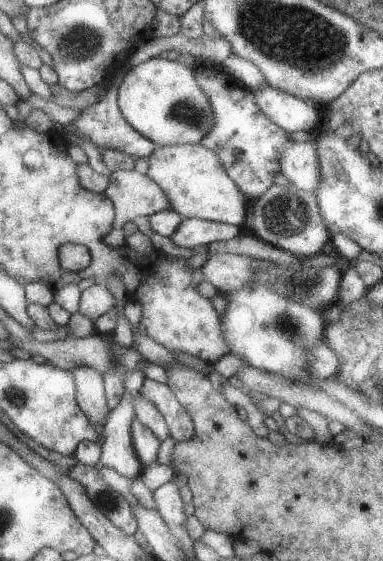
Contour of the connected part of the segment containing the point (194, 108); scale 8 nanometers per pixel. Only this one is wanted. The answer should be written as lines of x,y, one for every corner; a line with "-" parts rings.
160,57
131,67
119,86
117,102
131,127
158,146
200,145
215,124
215,112
199,87
194,70

